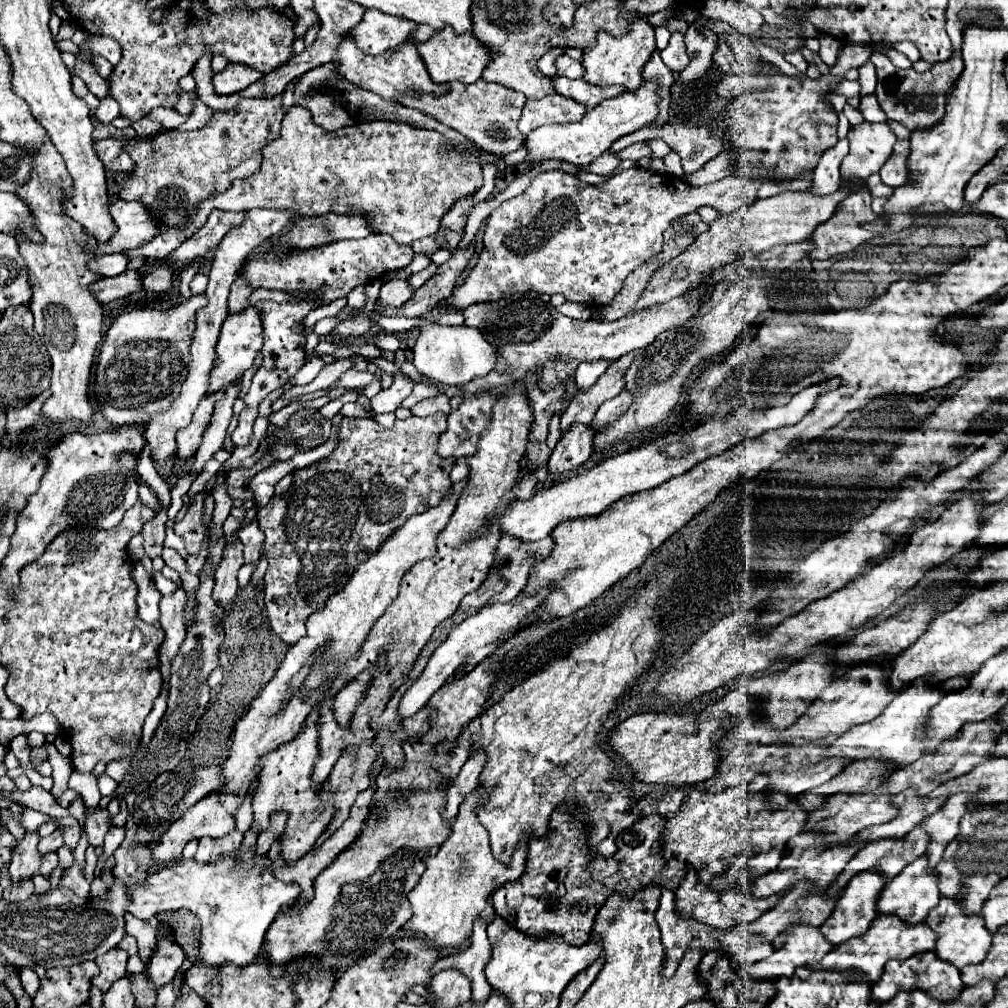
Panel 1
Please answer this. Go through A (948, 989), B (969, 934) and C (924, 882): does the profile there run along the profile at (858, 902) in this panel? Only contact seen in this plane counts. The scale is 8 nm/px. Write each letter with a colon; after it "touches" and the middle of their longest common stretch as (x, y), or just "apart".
A: apart
B: apart
C: touches (877, 898)

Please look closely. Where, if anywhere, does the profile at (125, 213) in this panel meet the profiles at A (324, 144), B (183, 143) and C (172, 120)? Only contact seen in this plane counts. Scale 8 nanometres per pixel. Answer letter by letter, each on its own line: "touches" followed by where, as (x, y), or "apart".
A: touches (142, 244)
B: touches (146, 209)
C: apart

